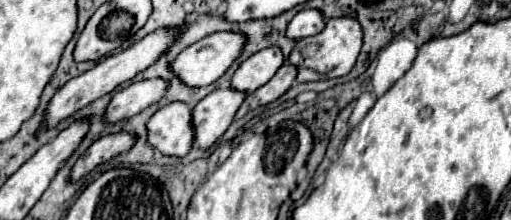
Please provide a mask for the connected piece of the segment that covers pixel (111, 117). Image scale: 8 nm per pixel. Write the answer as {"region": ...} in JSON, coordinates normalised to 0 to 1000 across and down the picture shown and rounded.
{"region":[[[315,359],[256,377],[217,441],[213,477],[205,486],[205,559],[229,559],[276,514],[299,477],[299,459],[311,459],[315,423],[323,423],[323,368]]]}

